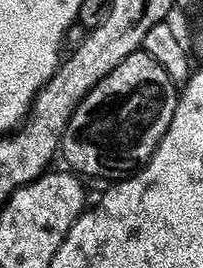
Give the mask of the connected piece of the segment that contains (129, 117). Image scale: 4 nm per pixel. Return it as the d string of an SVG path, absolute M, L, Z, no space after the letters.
M142 49L134 51L75 106L61 144L61 159L72 172L118 181L149 162L161 137L165 137L165 129L169 129L169 121L173 121L180 93L170 73L155 59L154 54Z

